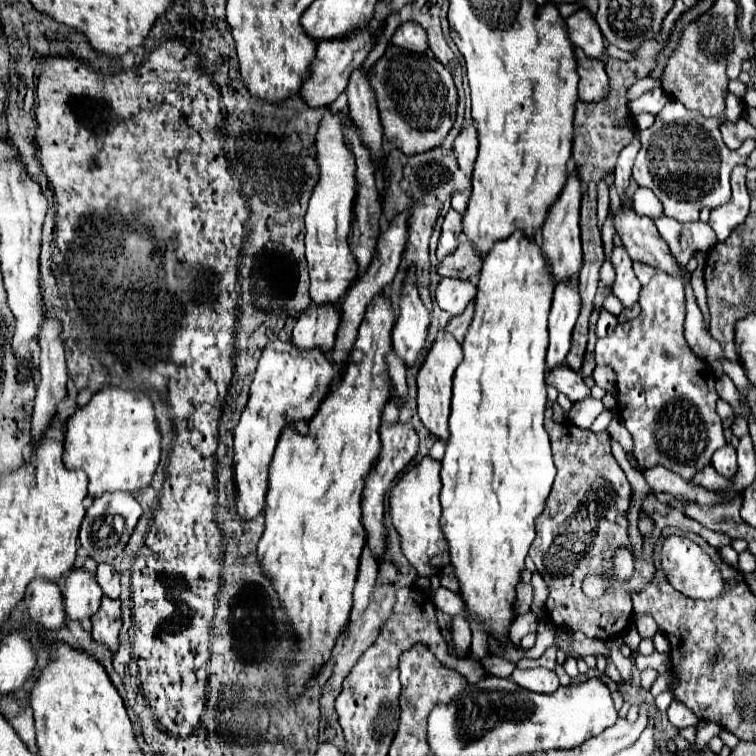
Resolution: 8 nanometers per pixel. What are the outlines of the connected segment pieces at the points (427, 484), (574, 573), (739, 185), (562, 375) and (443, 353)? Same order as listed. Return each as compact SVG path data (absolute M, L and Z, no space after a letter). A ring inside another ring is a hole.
M424 457L416 467L404 473L390 491L390 519L400 535L400 547L420 577L434 577L450 563L448 543L440 529L440 463Z
M546 423L546 431L550 435L552 441L552 455L554 455L554 465L558 469L552 493L546 501L546 509L544 513L536 519L536 539L530 547L530 557L538 567L538 573L542 575L542 579L546 581L548 589L550 589L550 597L548 597L548 617L552 619L552 623L556 627L568 627L570 631L584 631L588 637L596 637L596 639L610 639L616 635L622 635L630 623L632 623L632 593L640 591L642 587L646 587L650 583L656 571L653 560L653 550L662 530L667 525L680 527L684 531L692 531L700 537L704 537L712 547L722 547L722 545L730 545L732 539L728 535L722 533L714 533L710 529L706 529L704 525L698 525L694 519L686 517L682 511L674 509L674 507L666 507L666 505L658 505L658 507L650 507L652 499L644 499L642 503L642 511L654 521L654 530L650 539L643 539L642 555L637 557L634 554L633 546L628 537L628 509L632 507L634 499L632 499L632 487L624 475L624 471L620 469L620 465L616 463L616 459L610 453L610 439L608 433L592 433L586 429L578 429L572 423ZM626 547L630 550L635 565L635 573L633 578L624 585L610 581L610 591L606 591L606 595L602 599L590 599L584 595L582 591L582 579L591 573L601 574L604 571L612 570L612 557L616 550Z
M744 165L734 167L734 171L732 171L732 199L728 203L724 203L722 207L716 207L710 211L708 225L714 229L718 241L728 239L732 229L738 227L740 223L744 223L744 219L748 215L750 197L746 191L744 177L746 177L746 167Z
M560 365L560 367L554 367L550 373L546 373L546 383L548 385L554 385L560 393L564 393L572 403L576 401L582 401L590 395L590 389L586 387L584 379L580 373L572 371L570 367L566 365Z
M444 329L438 331L436 341L432 343L422 367L418 369L416 383L418 383L418 417L420 421L442 441L448 439L448 411L452 399L452 377L456 367L462 363L462 347L460 343L446 333Z

